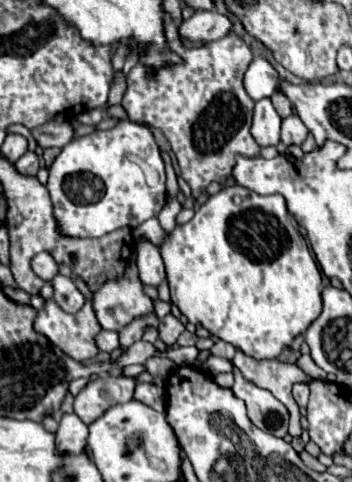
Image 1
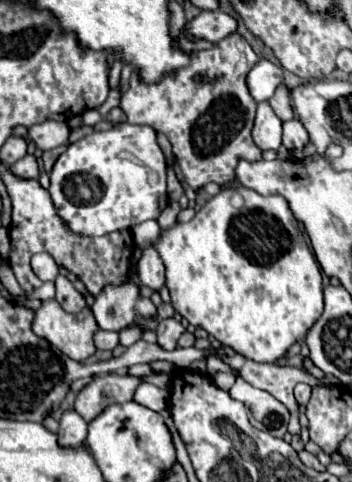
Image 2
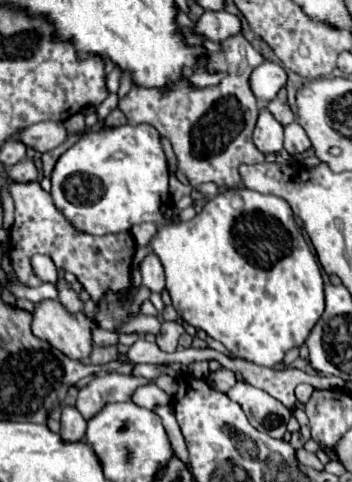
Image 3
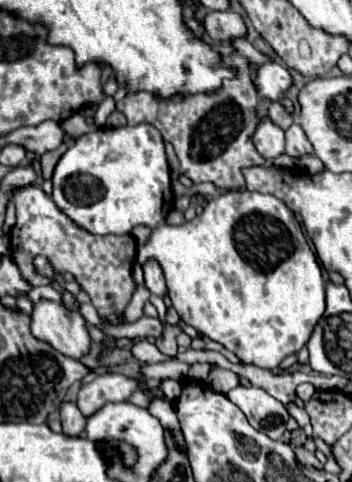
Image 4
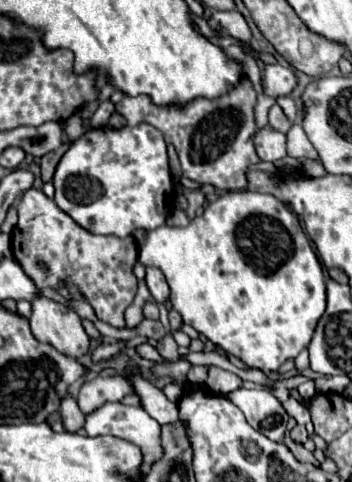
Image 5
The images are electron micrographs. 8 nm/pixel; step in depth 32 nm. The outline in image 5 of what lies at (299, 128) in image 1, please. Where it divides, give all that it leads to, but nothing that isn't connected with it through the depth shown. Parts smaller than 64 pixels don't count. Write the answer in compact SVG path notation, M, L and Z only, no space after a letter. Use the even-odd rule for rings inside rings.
M292 124L292 128L288 130L288 134L286 134L286 150L288 150L288 156L292 156L292 158L294 156L306 156L306 158L318 160L316 150L312 148L312 142L306 138L300 124Z

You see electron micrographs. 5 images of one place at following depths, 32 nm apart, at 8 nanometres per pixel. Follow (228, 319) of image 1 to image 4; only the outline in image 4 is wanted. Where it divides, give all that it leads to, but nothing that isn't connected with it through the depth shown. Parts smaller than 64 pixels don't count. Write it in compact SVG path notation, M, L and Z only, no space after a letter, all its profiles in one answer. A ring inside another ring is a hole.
M240 188L240 190L230 190L230 192L224 192L220 194L218 198L210 200L202 214L196 216L194 220L190 222L184 222L180 226L170 226L170 224L160 224L154 228L150 240L140 246L136 250L136 262L138 264L144 264L144 260L148 258L154 258L160 262L164 274L166 274L166 286L168 286L168 294L172 298L172 306L176 308L176 312L180 314L180 318L194 326L198 332L202 332L204 336L224 344L230 352L234 352L242 362L246 364L254 364L254 366L260 366L260 368L268 368L268 370L276 370L280 366L280 362L292 354L292 352L298 352L306 342L308 342L308 336L312 334L312 328L316 326L316 320L320 320L320 316L324 314L324 308L326 308L326 302L324 302L324 278L322 278L322 268L318 264L318 258L316 254L310 250L304 234L302 234L302 228L298 224L298 220L294 218L292 210L278 198L274 198L272 194L260 194L260 192L250 192L246 188Z

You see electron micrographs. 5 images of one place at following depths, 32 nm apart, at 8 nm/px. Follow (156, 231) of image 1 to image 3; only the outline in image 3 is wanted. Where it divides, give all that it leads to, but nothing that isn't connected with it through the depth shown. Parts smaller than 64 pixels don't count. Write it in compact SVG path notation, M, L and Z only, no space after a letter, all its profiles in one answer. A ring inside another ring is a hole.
M142 223L131 229L136 245L139 247L146 246L155 236L156 231L157 227L153 223Z

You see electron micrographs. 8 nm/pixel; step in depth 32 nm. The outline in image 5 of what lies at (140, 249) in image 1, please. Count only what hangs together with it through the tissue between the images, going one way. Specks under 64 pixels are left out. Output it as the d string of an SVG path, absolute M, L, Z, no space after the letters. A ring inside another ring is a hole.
M146 266L146 284L150 294L158 300L158 302L166 302L170 296L170 288L166 284L166 278L162 274L160 268L156 266Z

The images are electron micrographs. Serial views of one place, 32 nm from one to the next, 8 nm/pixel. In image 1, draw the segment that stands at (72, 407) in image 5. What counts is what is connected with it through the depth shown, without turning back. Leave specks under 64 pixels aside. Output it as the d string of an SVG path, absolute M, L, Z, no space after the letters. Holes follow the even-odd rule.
M64 414L56 430L56 452L82 454L86 452L88 426L76 414Z

